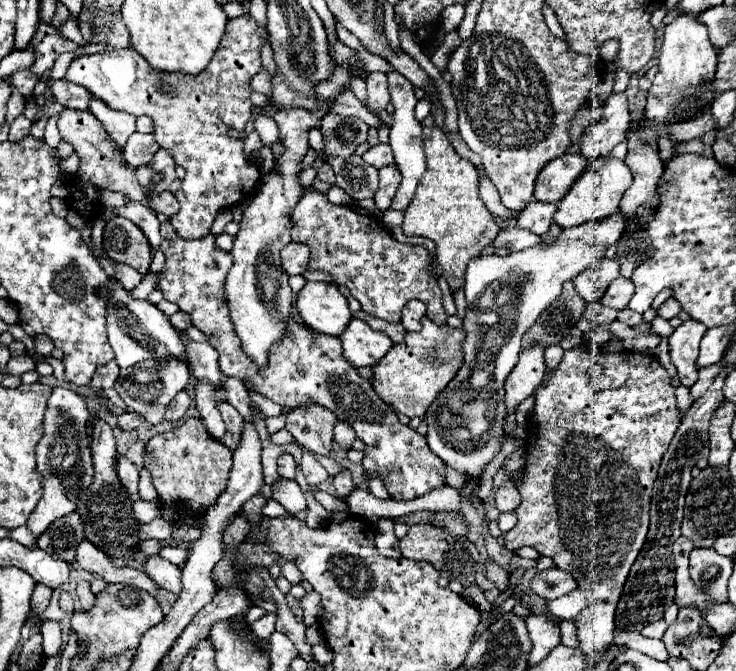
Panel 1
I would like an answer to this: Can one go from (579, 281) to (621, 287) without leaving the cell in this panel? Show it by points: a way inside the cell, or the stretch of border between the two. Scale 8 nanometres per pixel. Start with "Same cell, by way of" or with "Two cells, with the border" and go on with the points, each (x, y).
Two cells, with the border (601, 303), (602, 298), (604, 297), (606, 290), (608, 289), (608, 286), (610, 286), (610, 284), (620, 275)

